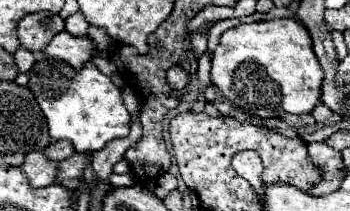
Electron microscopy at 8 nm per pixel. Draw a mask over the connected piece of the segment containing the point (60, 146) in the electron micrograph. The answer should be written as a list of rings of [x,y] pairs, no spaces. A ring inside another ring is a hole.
[[[54,141],[54,143],[50,143],[50,145],[44,149],[44,155],[46,155],[50,161],[56,161],[56,163],[68,159],[72,153],[74,153],[74,149],[72,149],[66,141]]]

